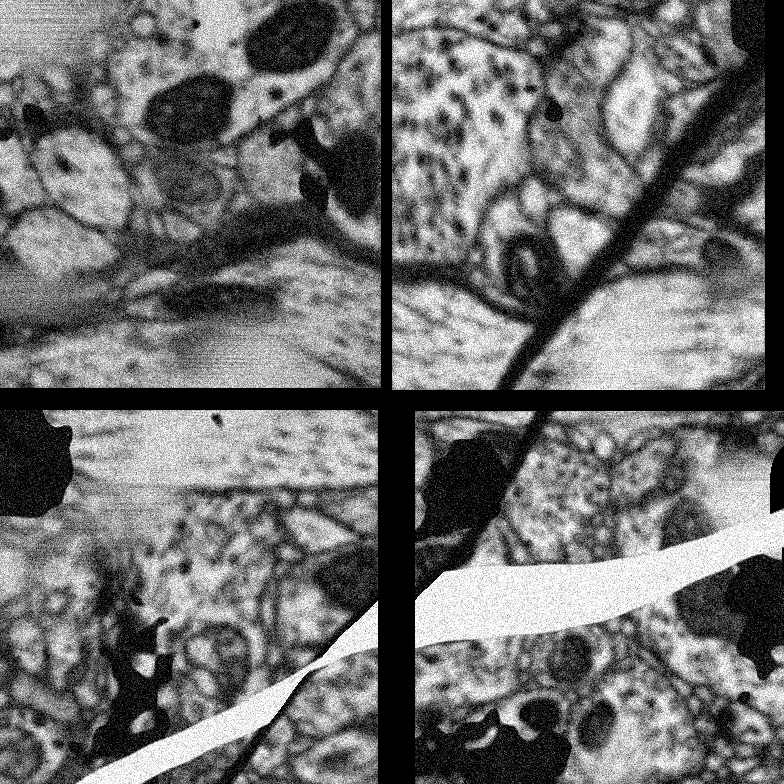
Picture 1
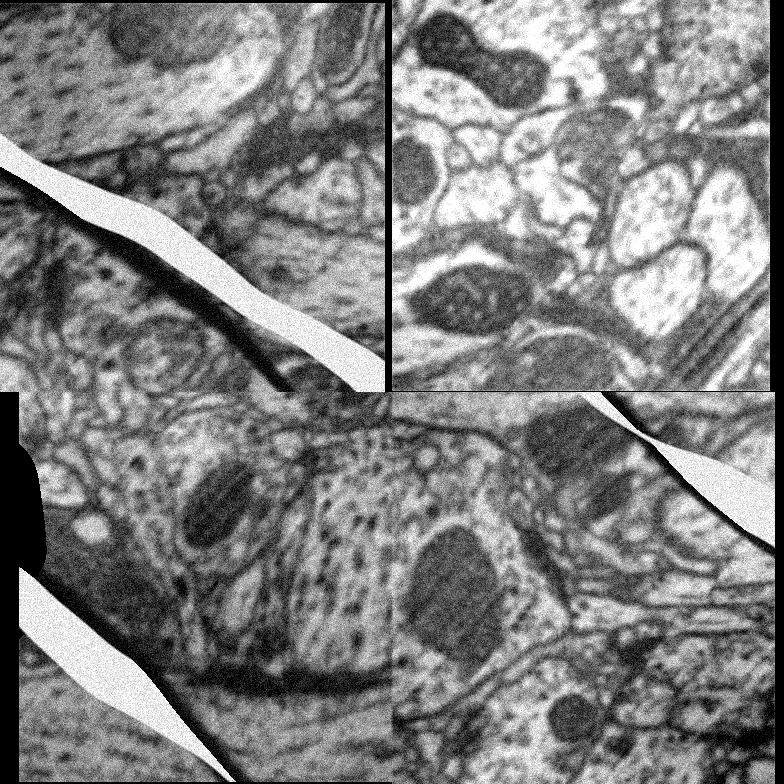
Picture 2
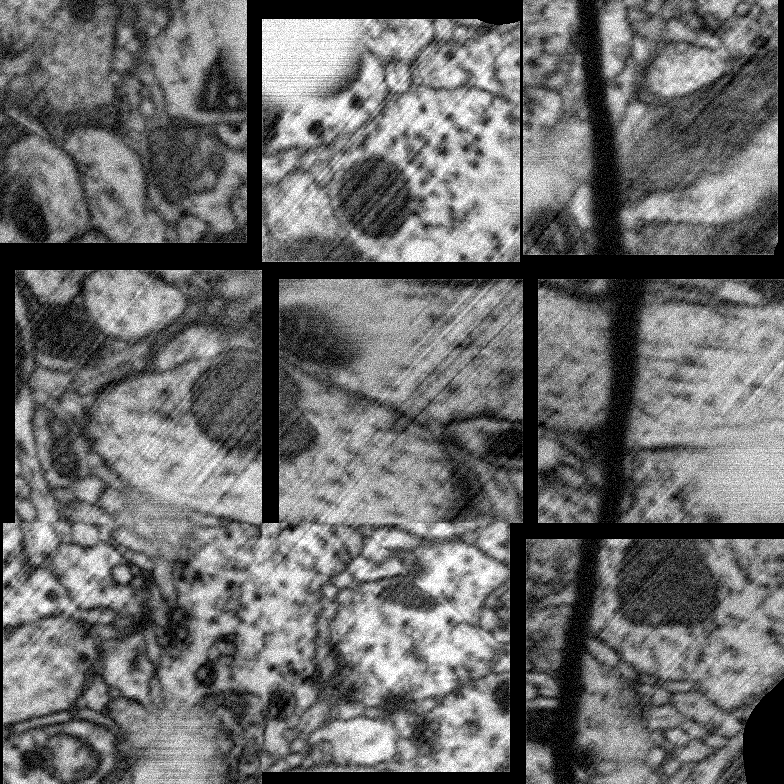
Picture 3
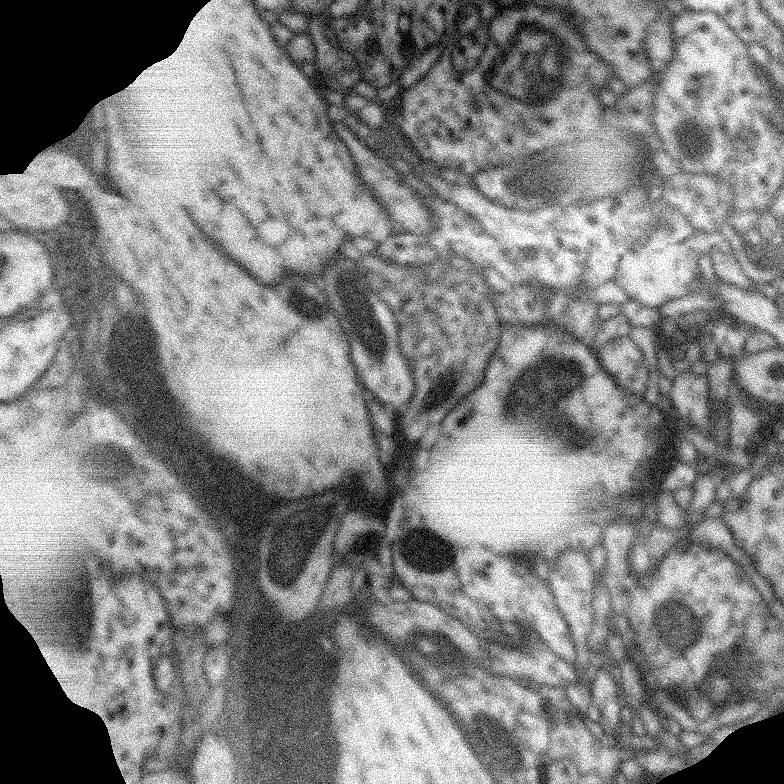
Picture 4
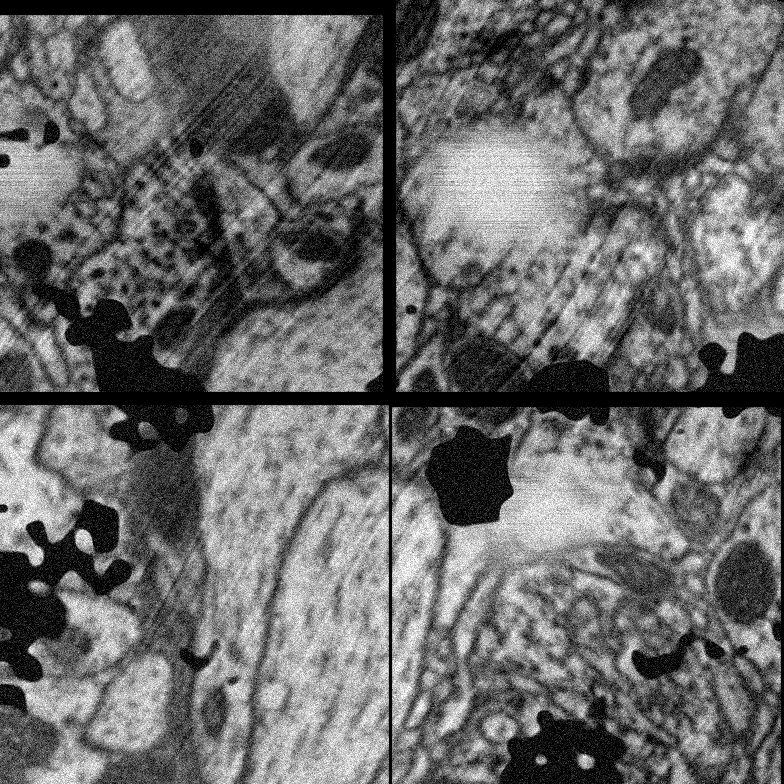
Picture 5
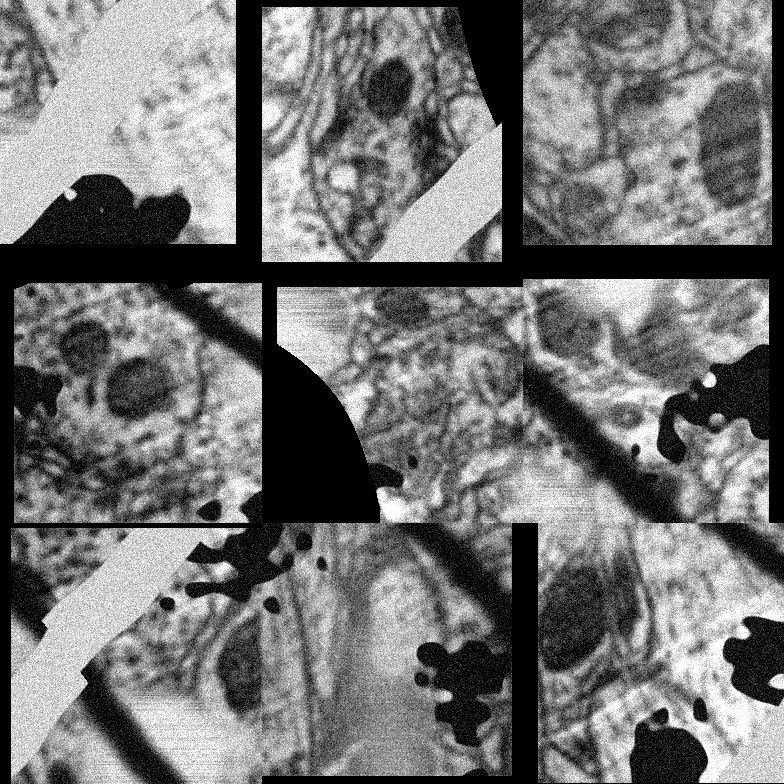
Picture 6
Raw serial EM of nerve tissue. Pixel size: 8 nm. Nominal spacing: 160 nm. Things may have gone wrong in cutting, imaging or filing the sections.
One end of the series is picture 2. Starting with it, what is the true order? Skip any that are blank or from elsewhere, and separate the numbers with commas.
2, 3, 1, 6, 5, 4

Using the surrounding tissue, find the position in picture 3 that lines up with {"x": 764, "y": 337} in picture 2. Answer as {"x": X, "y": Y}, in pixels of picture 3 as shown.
{"x": 25, "y": 353}

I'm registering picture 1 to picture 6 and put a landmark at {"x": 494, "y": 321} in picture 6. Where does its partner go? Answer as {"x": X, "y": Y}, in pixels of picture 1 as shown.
{"x": 248, "y": 616}

